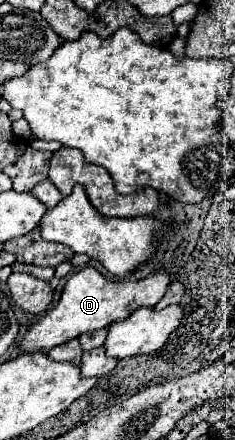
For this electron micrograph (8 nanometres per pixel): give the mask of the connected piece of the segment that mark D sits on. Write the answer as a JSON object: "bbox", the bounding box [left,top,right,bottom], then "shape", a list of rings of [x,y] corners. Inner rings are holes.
{"bbox":[19,267,171,353],"shape":[[[85,267],[67,281],[59,303],[27,329],[19,343],[19,353],[47,353],[49,349],[63,345],[83,333],[105,329],[115,321],[123,321],[139,307],[155,307],[165,295],[169,283],[171,277],[167,271],[149,275],[141,281],[107,281],[107,277],[103,277],[97,269]]]}

